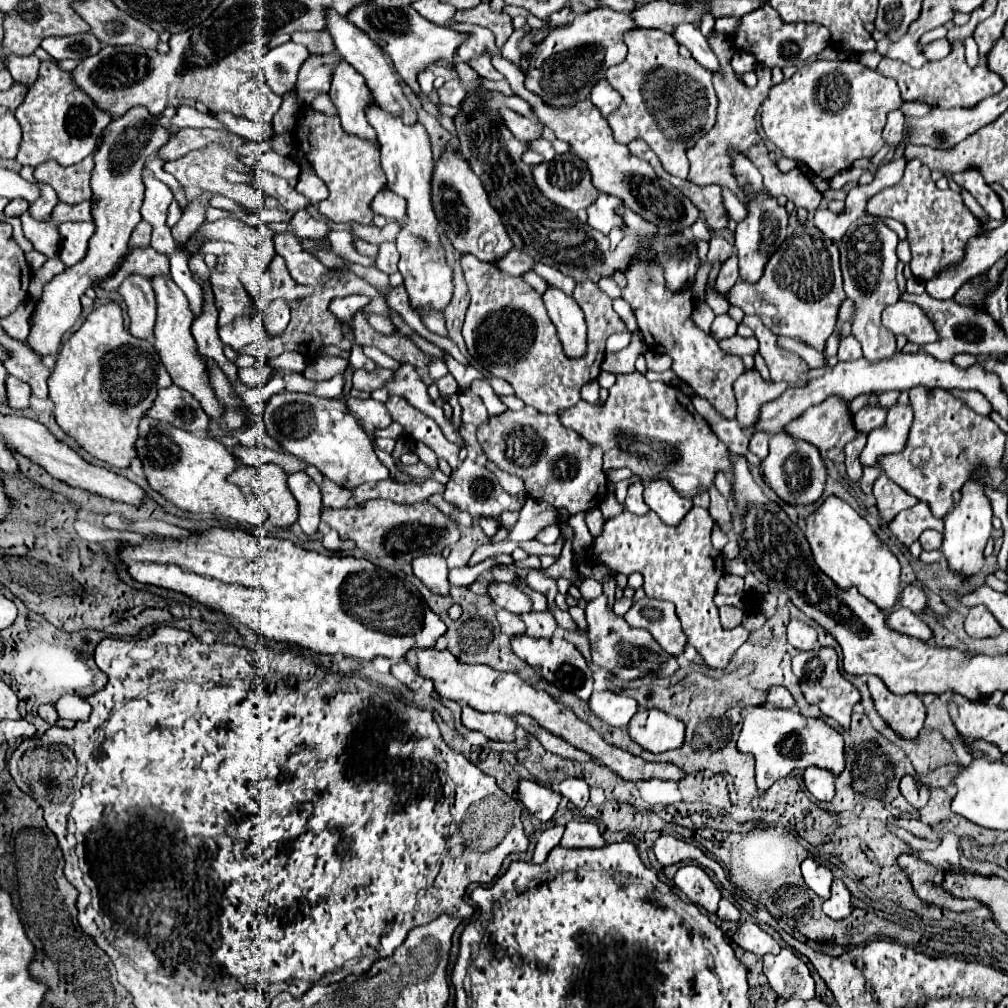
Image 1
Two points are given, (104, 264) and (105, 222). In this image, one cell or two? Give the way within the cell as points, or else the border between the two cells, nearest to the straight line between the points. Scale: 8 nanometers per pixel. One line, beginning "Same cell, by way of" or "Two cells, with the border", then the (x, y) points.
Same cell, by way of (103, 243)

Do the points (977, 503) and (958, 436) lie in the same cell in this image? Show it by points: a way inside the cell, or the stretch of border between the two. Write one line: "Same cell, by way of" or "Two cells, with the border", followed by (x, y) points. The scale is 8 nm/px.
Two cells, with the border (961, 491), (961, 488), (968, 481), (977, 464), (985, 465), (988, 468), (989, 475), (985, 480), (987, 486)

